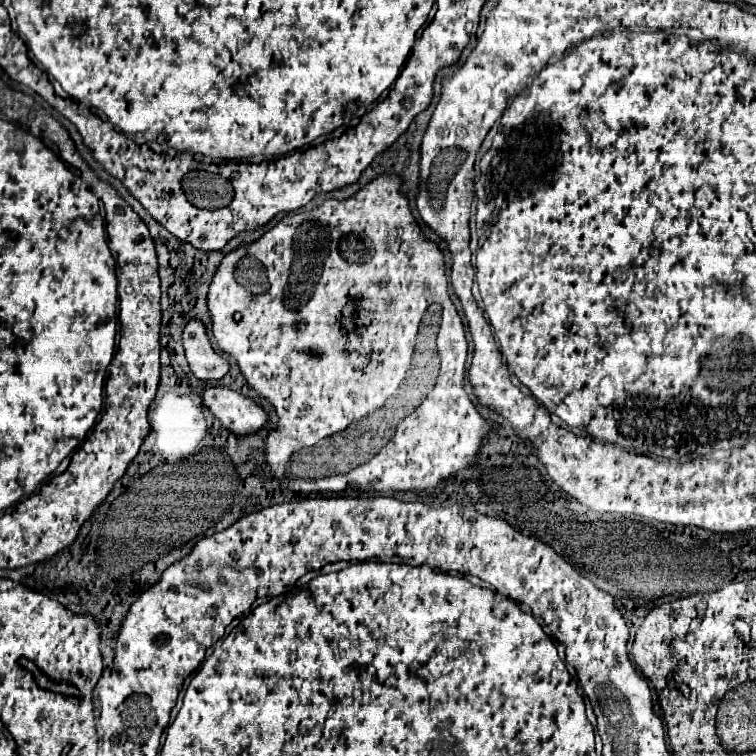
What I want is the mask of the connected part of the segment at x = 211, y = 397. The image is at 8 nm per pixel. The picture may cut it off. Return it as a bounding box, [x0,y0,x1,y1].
[202,388,268,436]

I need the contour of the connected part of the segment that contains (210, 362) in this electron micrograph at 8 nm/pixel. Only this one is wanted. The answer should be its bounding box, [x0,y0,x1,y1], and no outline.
[184,320,230,380]

